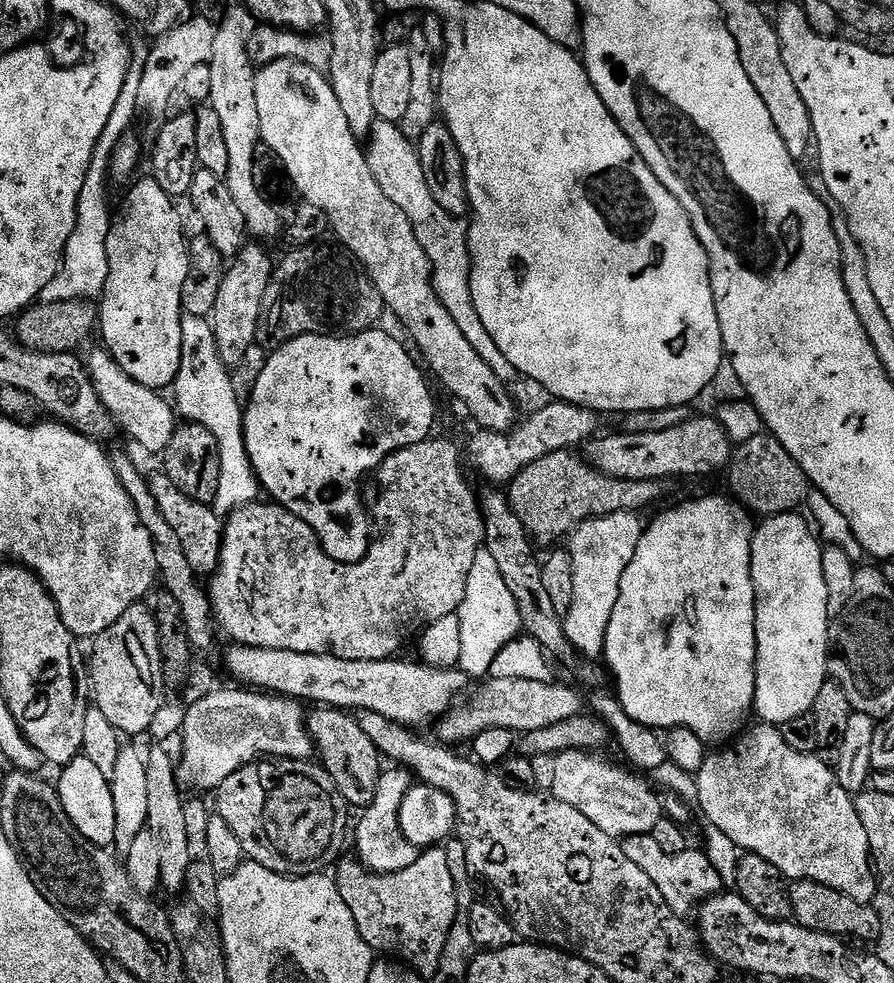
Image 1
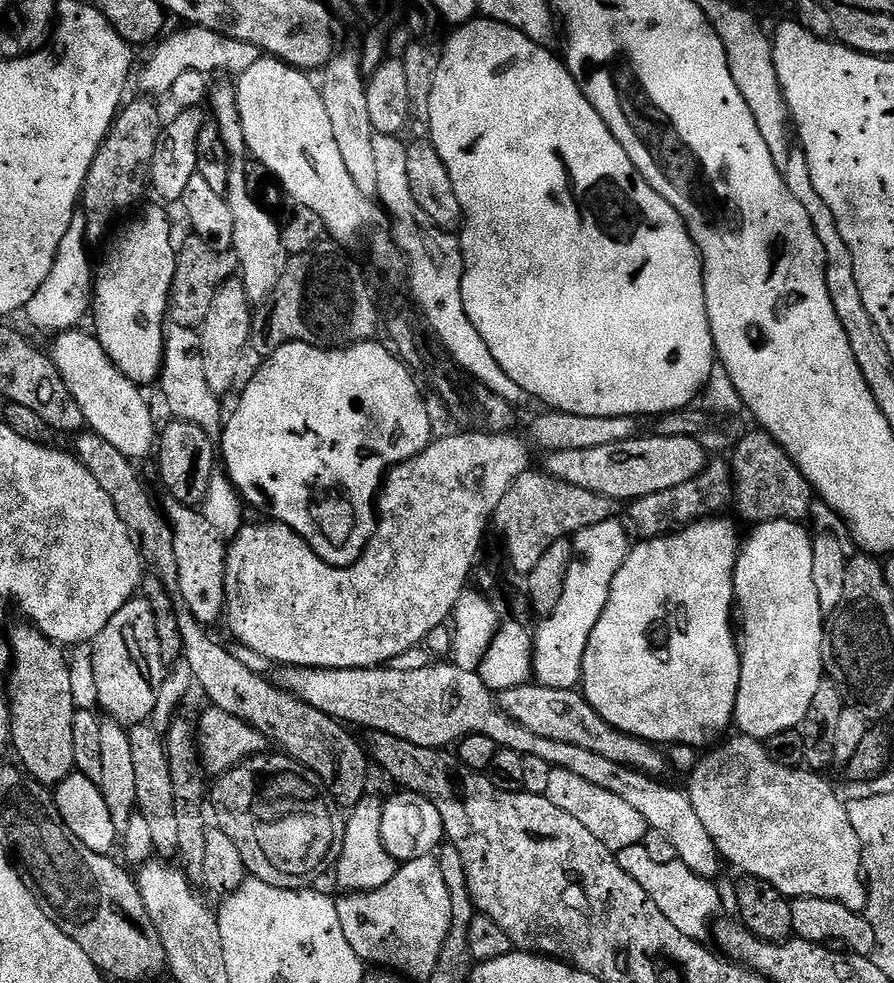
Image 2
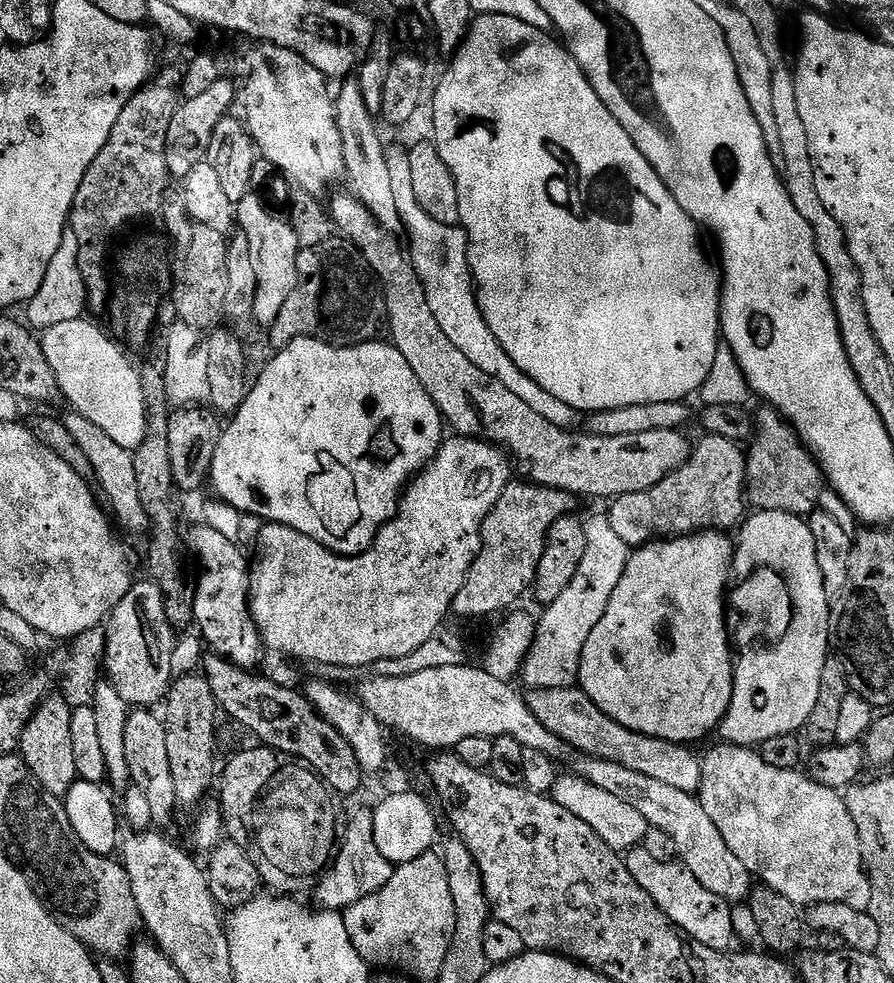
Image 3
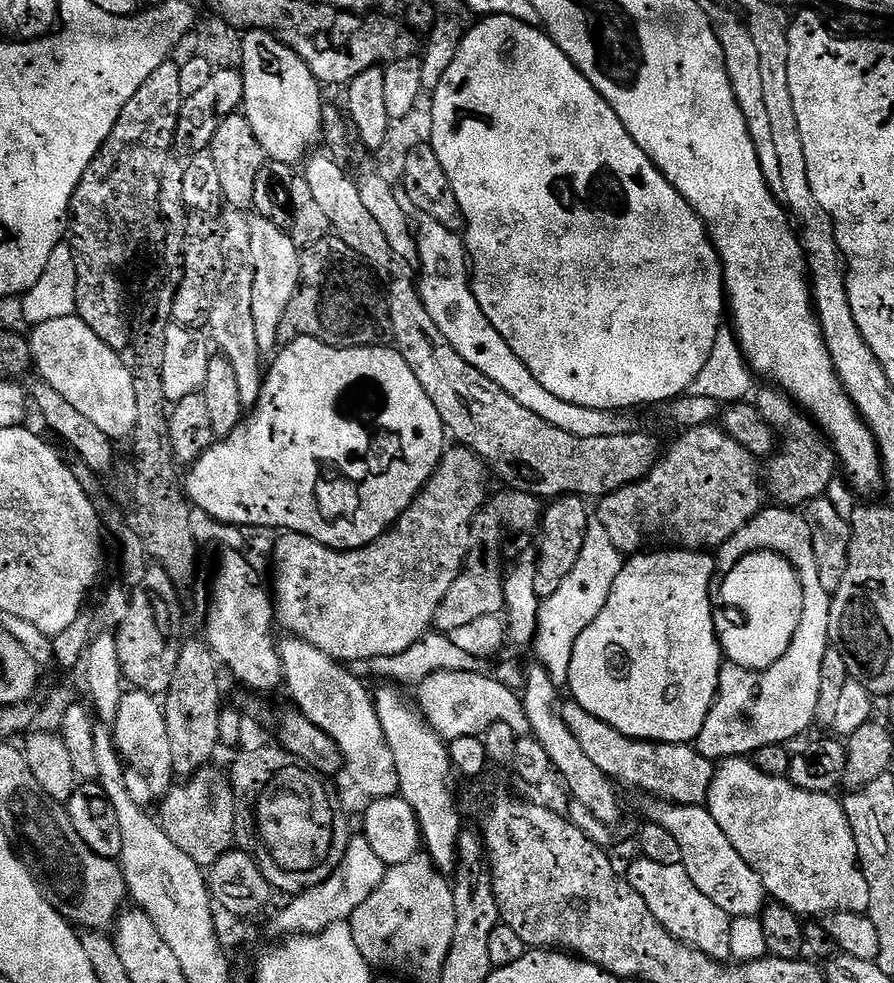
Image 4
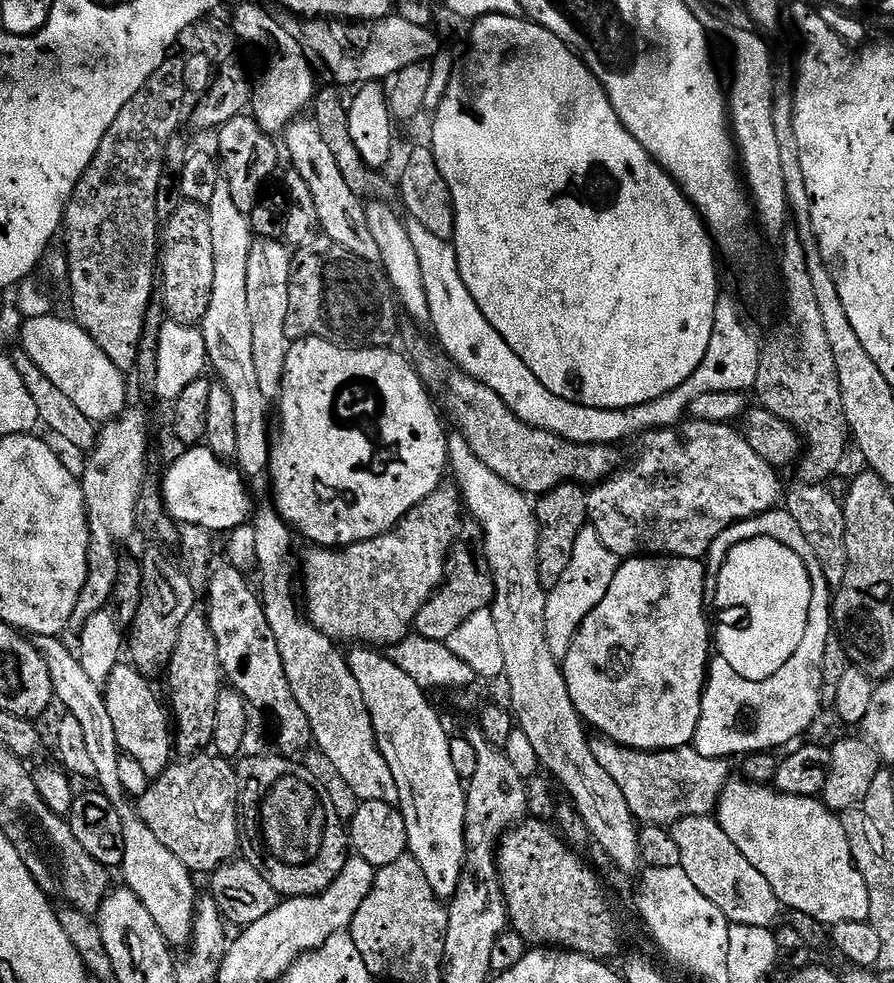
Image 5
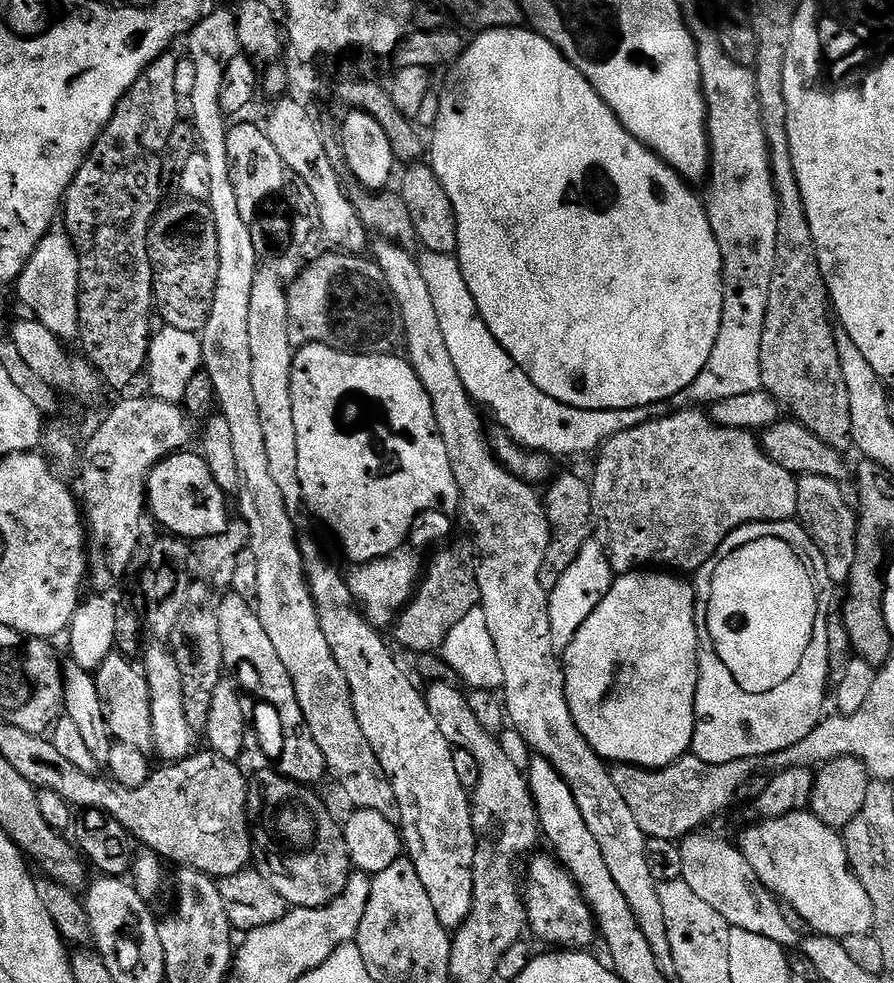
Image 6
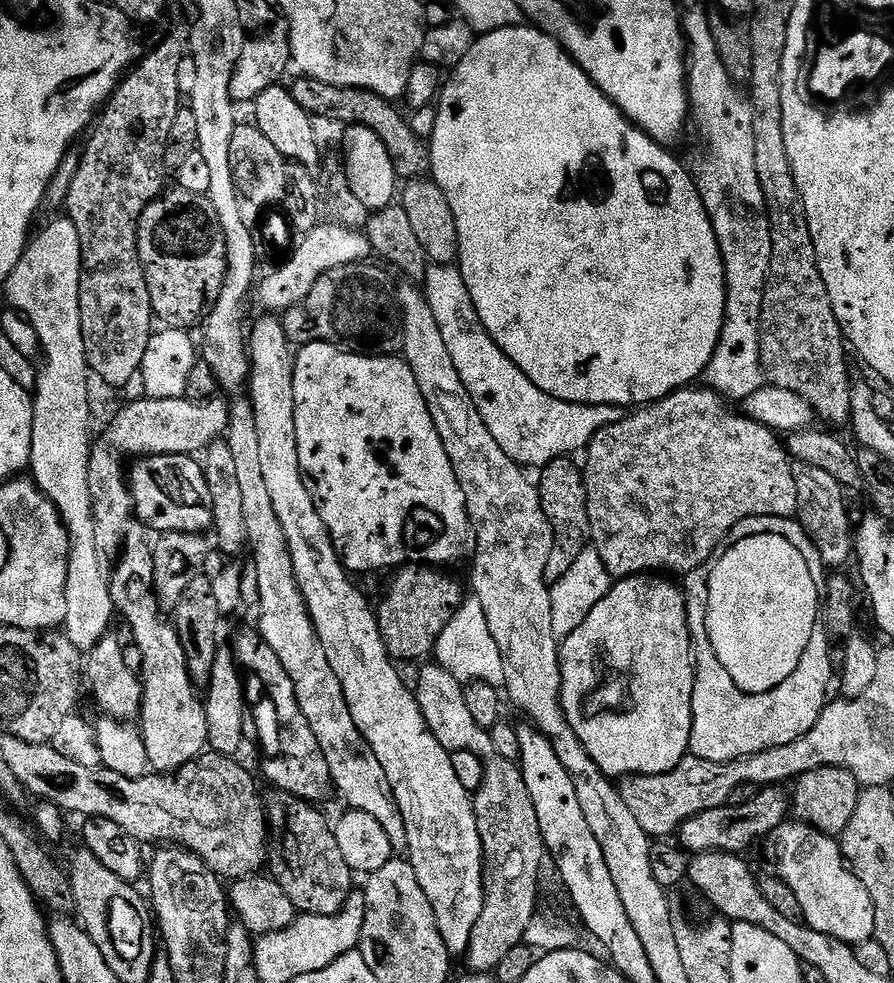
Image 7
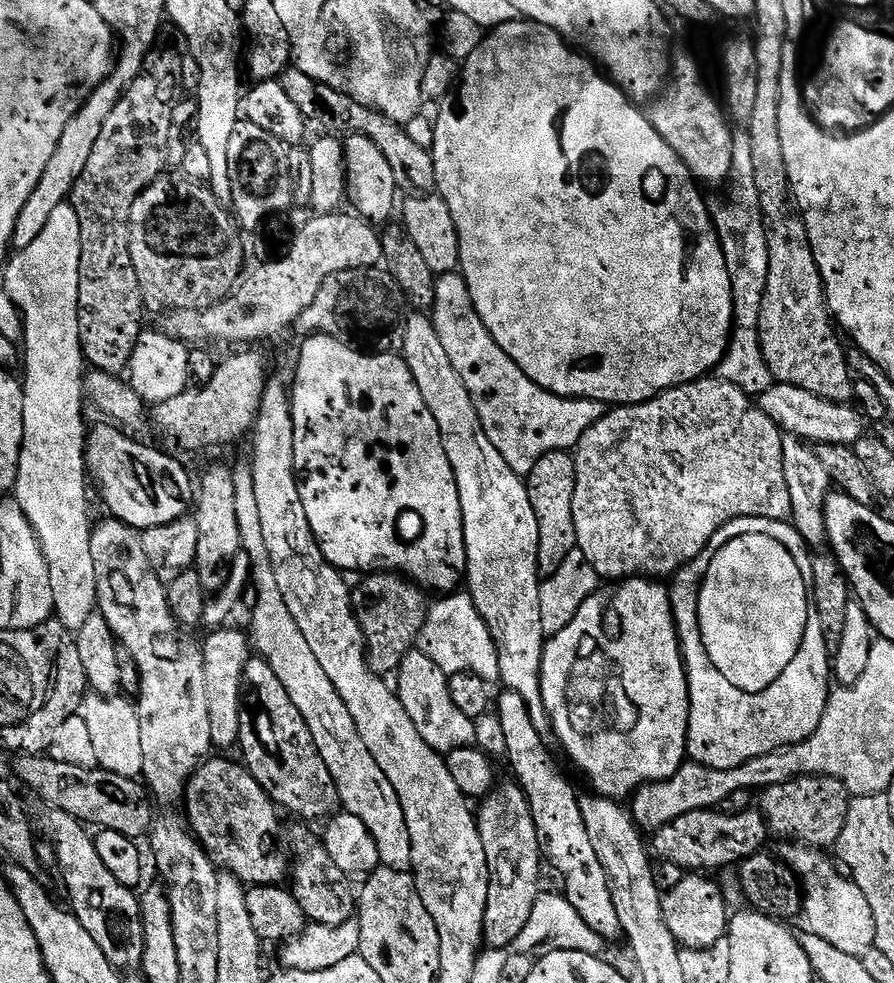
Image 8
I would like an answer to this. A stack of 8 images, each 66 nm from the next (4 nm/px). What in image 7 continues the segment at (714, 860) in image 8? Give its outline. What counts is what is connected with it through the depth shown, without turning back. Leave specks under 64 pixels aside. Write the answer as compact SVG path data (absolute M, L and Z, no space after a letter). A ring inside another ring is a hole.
M764 786L758 794L754 794L754 798L750 798L750 802L734 805L726 803L720 808L706 810L687 820L678 829L678 837L680 836L678 844L688 854L702 852L744 854L751 844L759 845L766 840L774 829L789 819L789 816L789 789L784 786Z

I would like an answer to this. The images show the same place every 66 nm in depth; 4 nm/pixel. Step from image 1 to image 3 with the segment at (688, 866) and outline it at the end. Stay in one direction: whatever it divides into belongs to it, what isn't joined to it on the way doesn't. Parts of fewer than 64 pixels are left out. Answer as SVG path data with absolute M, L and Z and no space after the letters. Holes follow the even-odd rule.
M643 846L629 851L626 863L634 882L638 882L638 886L642 886L646 894L650 894L665 918L681 932L702 942L702 946L710 946L710 950L728 952L733 947L732 940L737 939L732 925L733 905L718 898L718 894L710 894L710 890L706 890L706 886L702 886L702 882L698 882L698 878L694 878L694 874L690 874L683 863L658 861Z

